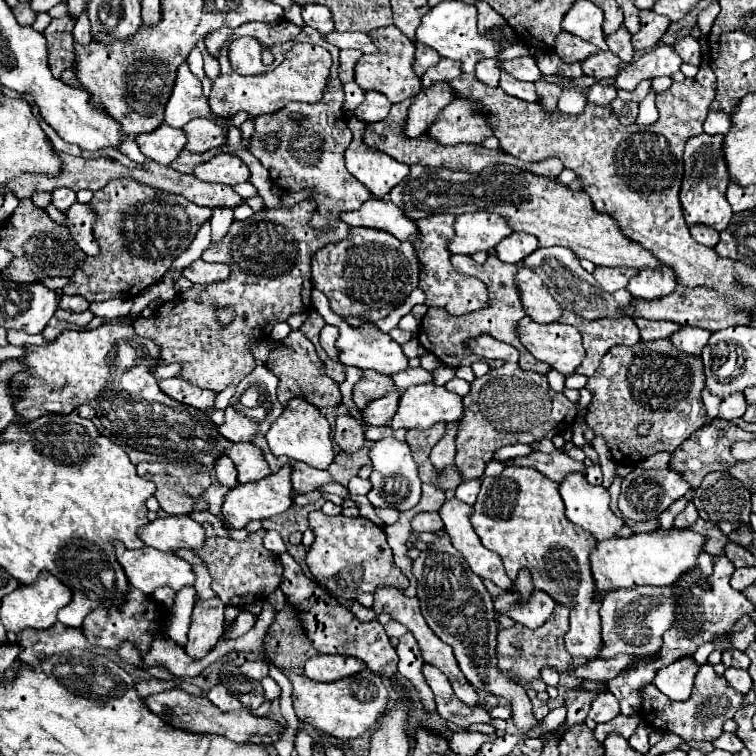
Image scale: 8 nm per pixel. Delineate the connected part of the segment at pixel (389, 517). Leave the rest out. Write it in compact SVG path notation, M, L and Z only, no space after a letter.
M375 507L376 514L380 517L387 525L392 525L397 522L399 518L399 511L395 508L377 508Z

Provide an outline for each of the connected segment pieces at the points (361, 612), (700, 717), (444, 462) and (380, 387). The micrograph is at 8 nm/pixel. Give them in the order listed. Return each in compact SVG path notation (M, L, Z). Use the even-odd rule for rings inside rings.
M353 602L351 612L355 614L355 618L357 618L359 622L373 622L373 620L375 620L375 612L373 612L371 608L365 608L365 606L357 604L357 602Z
M705 664L699 670L699 674L695 676L695 684L693 684L689 700L685 700L685 702L669 700L653 684L648 684L641 690L641 698L643 698L643 704L639 710L641 718L649 726L655 726L663 732L677 734L685 742L693 742L693 740L709 740L711 742L711 740L715 740L723 732L721 724L727 718L733 718L733 714L741 708L741 694L735 692L723 676L715 674L713 666L709 666L709 664Z
M449 422L445 436L433 446L429 458L437 470L443 470L455 464L455 434L457 434L457 422Z
M363 370L359 382L353 386L353 402L359 410L371 402L371 398L379 398L379 394L385 394L391 390L393 380L385 374L375 374L373 370Z

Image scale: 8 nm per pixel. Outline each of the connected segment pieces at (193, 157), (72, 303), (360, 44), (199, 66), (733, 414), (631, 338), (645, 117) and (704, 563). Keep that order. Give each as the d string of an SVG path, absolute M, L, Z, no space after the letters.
M213 148L213 150L203 152L203 154L191 154L189 150L181 150L179 156L171 162L171 168L177 170L177 172L183 172L183 174L191 174L197 164L211 160L211 158L213 158L215 154L219 154L219 152L221 152L221 148Z
M61 296L59 308L63 310L71 310L71 312L85 312L89 310L89 302L83 296Z
M329 32L323 38L341 50L343 48L355 48L355 50L361 50L363 54L375 52L375 44L363 32Z
M195 48L195 50L189 54L187 62L189 62L191 70L193 70L199 78L205 78L205 72L203 72L203 54L201 54L199 48Z
M735 392L721 402L721 418L723 420L741 418L745 414L745 410L747 410L747 402L745 402L743 392Z
M563 308L561 318L557 320L561 324L575 326L583 336L583 346L587 350L587 356L581 366L577 366L577 374L591 376L595 374L603 354L611 350L613 346L625 344L635 346L639 342L639 330L633 322L633 318L599 318L599 320L585 320L579 318L573 310Z
M651 92L641 104L639 104L639 116L637 116L637 124L639 126L649 126L657 122L657 108L655 108L655 94Z
M703 552L703 554L701 554L701 572L703 572L701 586L707 586L707 578L709 578L711 570L713 570L713 556L707 554L707 552Z

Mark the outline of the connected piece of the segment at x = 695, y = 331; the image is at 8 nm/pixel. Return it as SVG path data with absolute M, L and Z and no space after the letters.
M681 326L675 334L671 334L671 342L675 344L675 348L687 352L687 354L701 354L703 346L707 344L711 336L711 330L703 330L697 326Z

